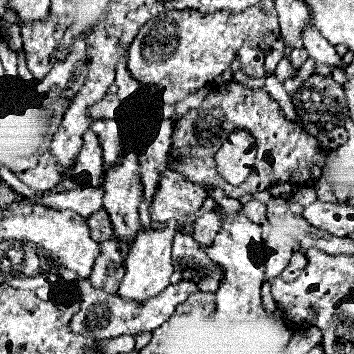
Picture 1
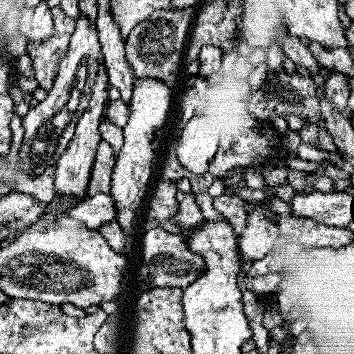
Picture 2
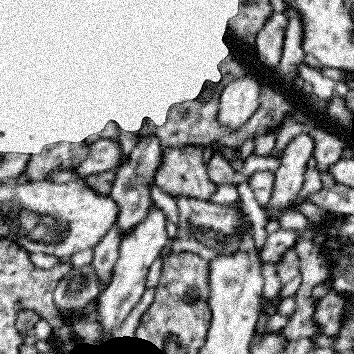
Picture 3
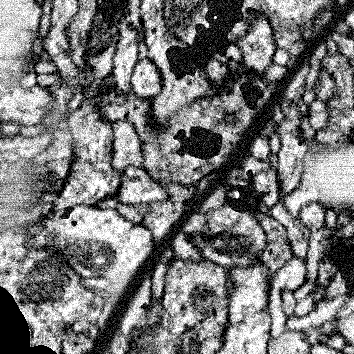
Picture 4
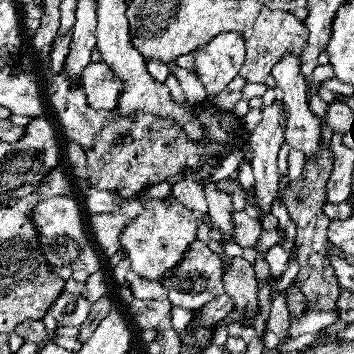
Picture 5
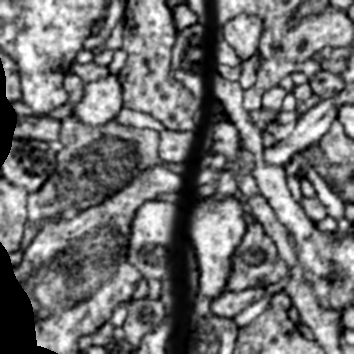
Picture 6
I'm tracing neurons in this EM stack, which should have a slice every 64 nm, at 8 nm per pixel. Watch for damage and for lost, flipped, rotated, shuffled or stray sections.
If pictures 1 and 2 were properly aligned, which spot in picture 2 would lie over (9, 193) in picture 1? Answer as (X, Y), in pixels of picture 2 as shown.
(21, 208)

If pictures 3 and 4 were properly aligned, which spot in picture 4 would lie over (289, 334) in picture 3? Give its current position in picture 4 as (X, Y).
(304, 340)

